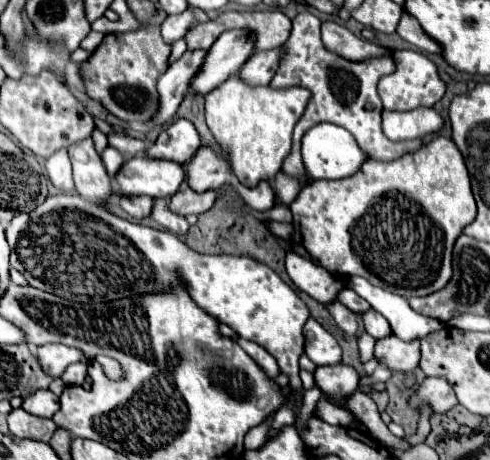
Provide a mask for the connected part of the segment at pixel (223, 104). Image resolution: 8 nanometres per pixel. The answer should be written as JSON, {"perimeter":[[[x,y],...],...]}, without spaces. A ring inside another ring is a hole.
{"perimeter":[[[233,77],[221,83],[205,97],[207,127],[217,145],[229,155],[233,175],[245,187],[257,187],[261,181],[273,183],[291,151],[293,127],[305,111],[309,91],[295,87],[289,91],[273,91],[271,87],[245,87],[241,79]]]}

